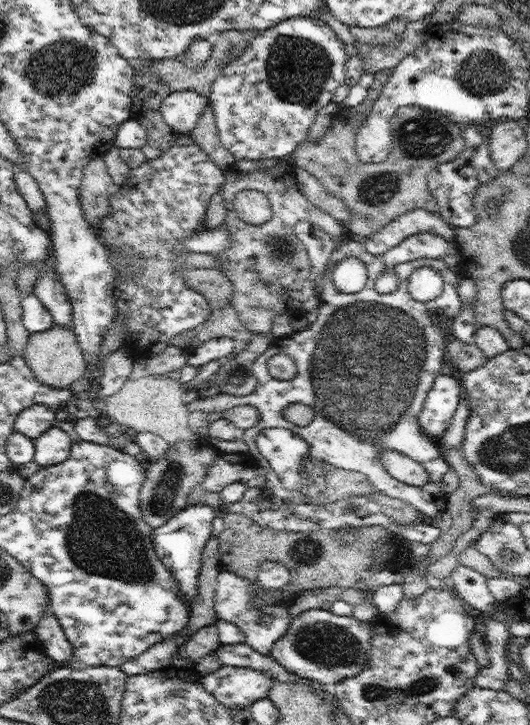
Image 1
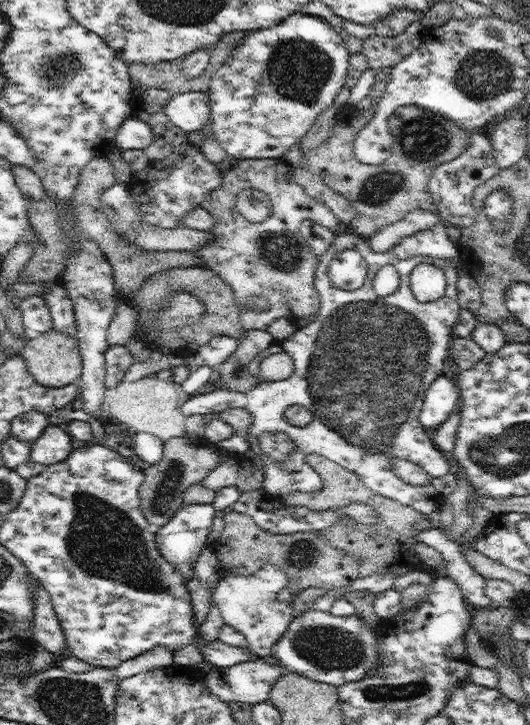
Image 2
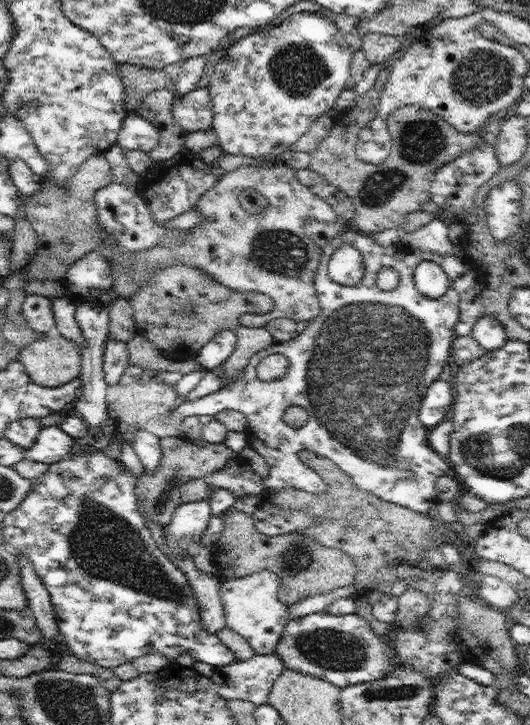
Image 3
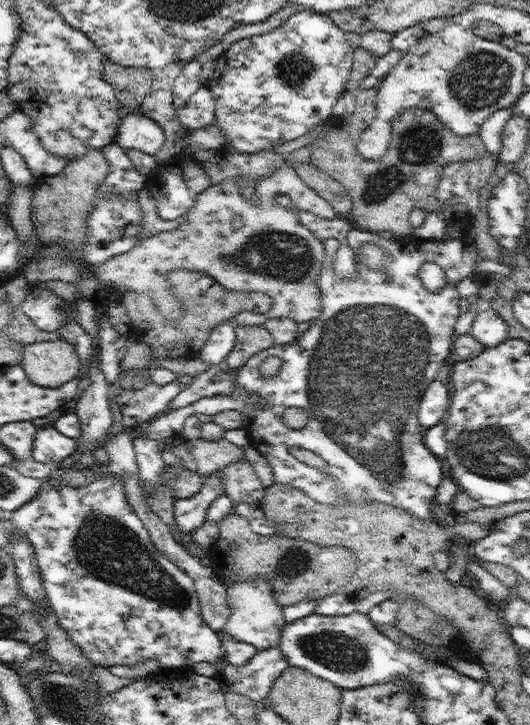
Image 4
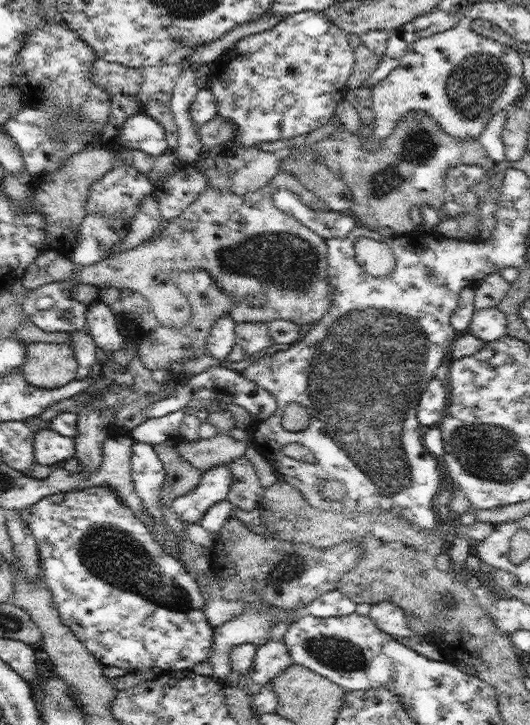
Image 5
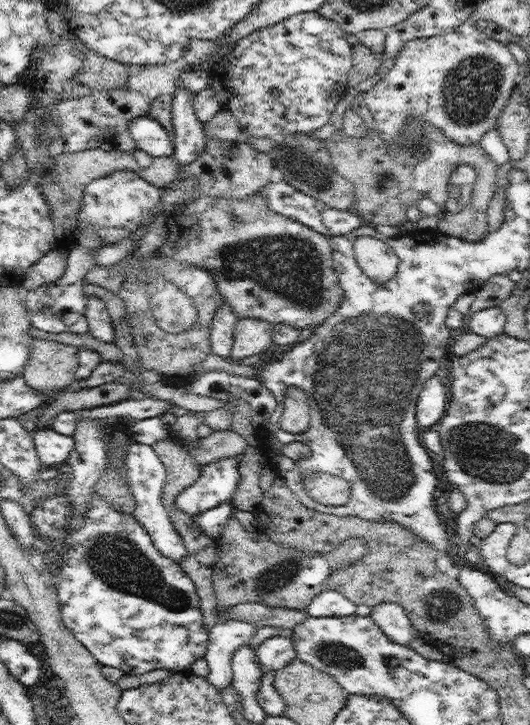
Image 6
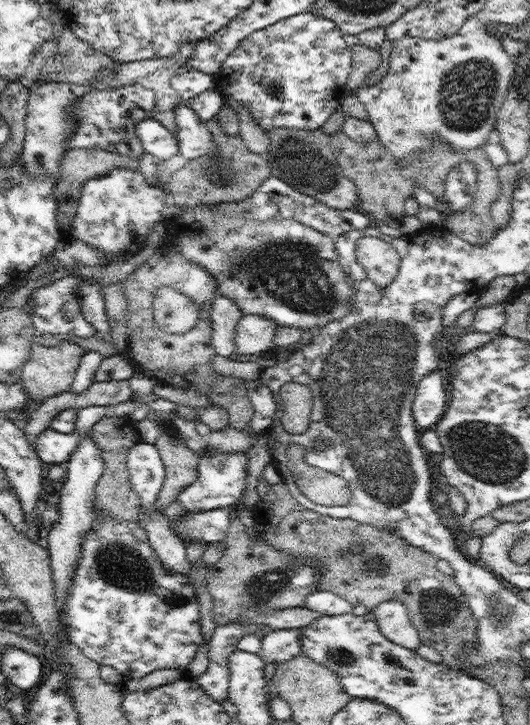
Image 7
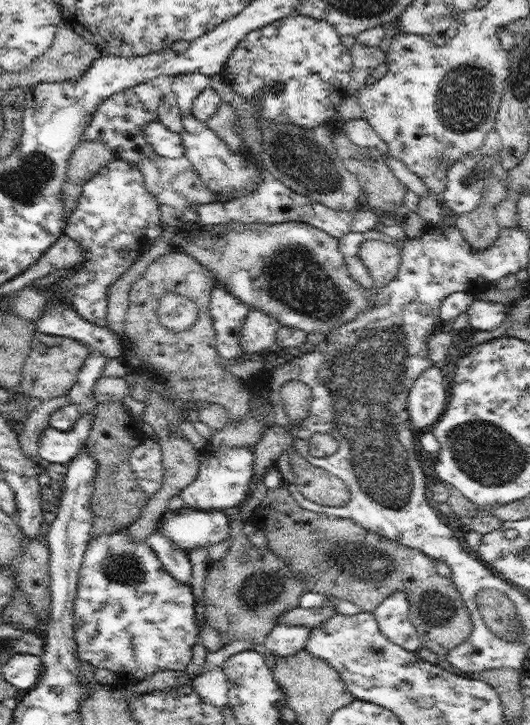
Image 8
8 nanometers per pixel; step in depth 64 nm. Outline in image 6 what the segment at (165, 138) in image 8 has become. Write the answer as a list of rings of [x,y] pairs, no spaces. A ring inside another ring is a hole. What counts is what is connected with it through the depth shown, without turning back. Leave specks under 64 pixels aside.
[[[152,117],[135,119],[129,125],[132,139],[136,141],[137,149],[154,157],[174,157],[174,141],[170,140],[168,132]]]

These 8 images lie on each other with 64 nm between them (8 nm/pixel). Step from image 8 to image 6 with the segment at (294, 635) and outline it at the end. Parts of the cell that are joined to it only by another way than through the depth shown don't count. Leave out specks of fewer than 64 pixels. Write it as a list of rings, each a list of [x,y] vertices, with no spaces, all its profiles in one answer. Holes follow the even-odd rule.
[[[289,631],[282,636],[272,636],[257,647],[255,653],[262,667],[262,678],[268,670],[278,671],[296,658],[296,650],[290,634],[292,632]]]

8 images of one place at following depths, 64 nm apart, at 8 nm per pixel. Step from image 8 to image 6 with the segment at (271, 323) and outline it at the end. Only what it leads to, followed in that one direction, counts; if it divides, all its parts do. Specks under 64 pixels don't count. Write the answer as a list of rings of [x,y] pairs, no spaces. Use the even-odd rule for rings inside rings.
[[[254,317],[238,319],[234,326],[234,342],[230,359],[238,361],[261,354],[272,343],[271,322]]]

